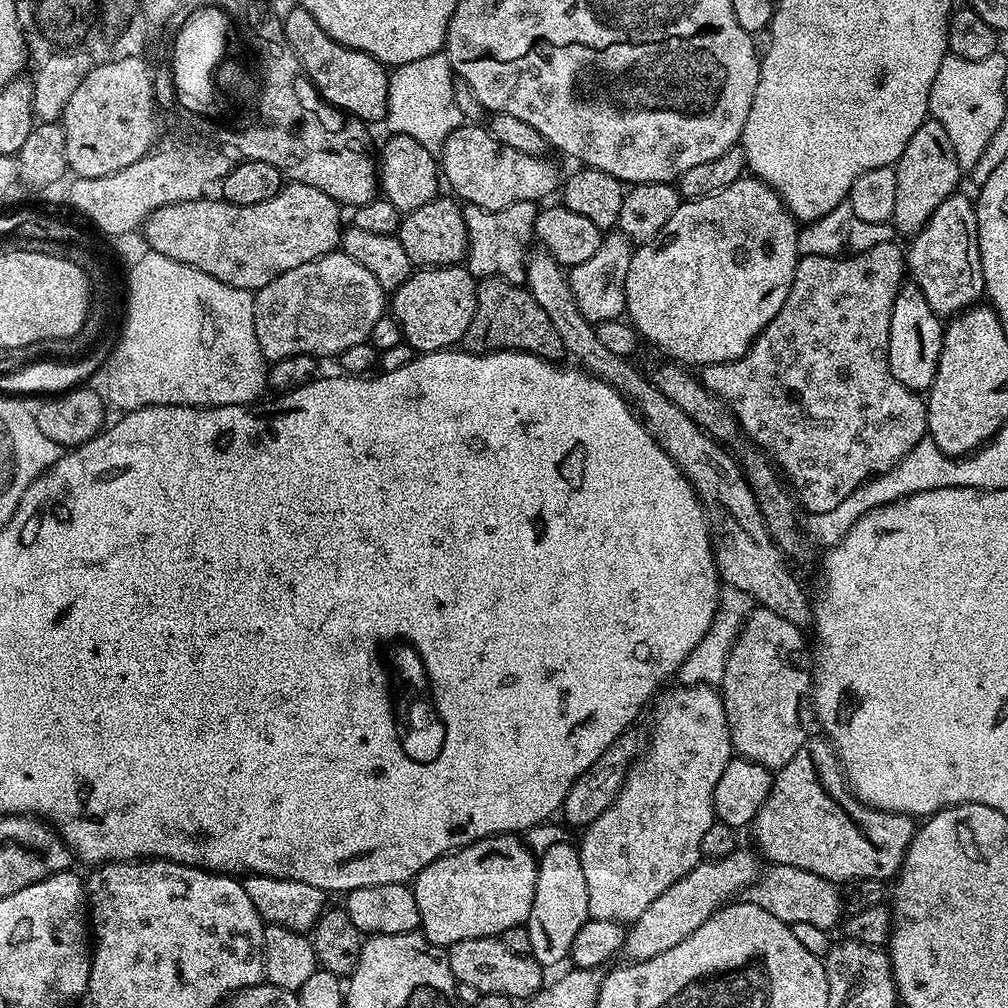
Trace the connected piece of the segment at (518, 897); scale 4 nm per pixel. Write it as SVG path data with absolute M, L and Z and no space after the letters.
M510 832L487 836L464 848L448 852L445 856L439 856L416 875L411 885L418 902L419 931L437 948L447 950L452 944L466 942L470 938L498 938L510 927L527 925L530 906L534 902L537 863L537 857L527 843L519 835Z

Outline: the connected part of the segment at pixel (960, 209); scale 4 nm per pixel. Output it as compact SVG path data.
M953 194L930 214L926 226L911 237L909 248L906 248L906 272L911 283L916 284L922 294L926 294L926 302L930 302L930 310L934 310L941 318L951 318L960 315L966 309L979 305L985 295L984 275L980 261L980 247L978 246L978 222L973 197Z

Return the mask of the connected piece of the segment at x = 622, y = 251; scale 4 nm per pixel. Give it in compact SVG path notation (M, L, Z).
M612 230L601 239L598 251L567 273L578 310L592 324L619 320L626 312L626 273L630 270L634 245L618 230Z

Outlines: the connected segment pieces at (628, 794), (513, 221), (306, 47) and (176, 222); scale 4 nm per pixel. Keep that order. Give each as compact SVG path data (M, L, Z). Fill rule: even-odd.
M705 683L675 687L669 687L655 697L654 707L651 709L651 712L653 711L652 741L649 744L647 741L646 751L629 768L628 777L624 779L624 785L620 787L620 793L616 795L612 805L602 814L598 814L598 818L593 824L589 824L587 828L583 829L581 836L584 837L578 840L582 874L586 874L588 914L591 919L617 920L619 924L625 926L631 925L632 921L640 917L642 910L646 910L646 906L650 906L650 902L654 902L654 898L658 898L658 894L662 894L662 890L670 890L670 886L674 886L674 882L681 880L691 868L701 863L700 847L702 846L702 838L705 836L707 828L712 825L714 819L712 811L712 807L714 806L714 786L718 786L718 778L722 778L722 770L726 770L726 766L734 758L732 739L730 738L730 726L726 722L724 703L719 691L715 687Z
M537 201L514 202L514 206L506 206L502 210L486 210L482 206L464 204L463 210L468 231L468 271L477 278L497 276L499 280L523 285L530 257L528 247L534 244L536 234L534 222L538 211Z
M295 6L289 8L289 12L282 16L284 33L321 98L333 109L349 112L349 117L365 122L383 121L388 115L389 69L370 54L334 42L334 38L330 38L306 10Z
M295 182L285 183L280 192L274 194L274 198L269 198L267 202L258 202L258 206L234 206L227 204L223 198L208 199L178 202L170 206L162 206L150 213L142 225L147 247L166 258L174 258L174 262L194 266L202 270L202 274L210 274L210 278L218 278L218 282L226 282L235 288L249 290L266 286L274 282L274 278L286 274L286 270L294 270L294 266L314 262L340 248L341 205L337 204L334 198L330 198L330 194L322 194L322 190L314 190L314 186Z

